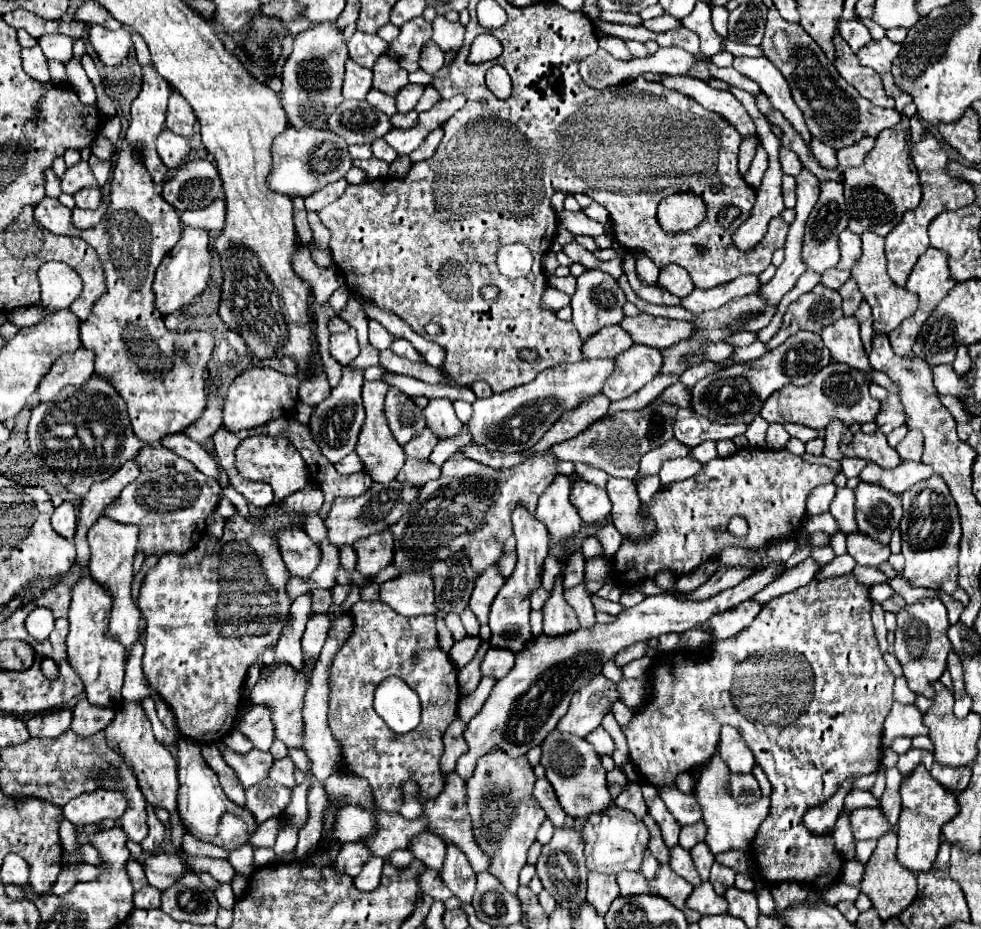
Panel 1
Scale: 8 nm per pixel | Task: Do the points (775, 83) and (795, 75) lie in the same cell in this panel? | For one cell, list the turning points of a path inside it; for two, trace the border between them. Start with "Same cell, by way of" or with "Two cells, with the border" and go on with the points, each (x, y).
Two cells, with the border (765, 56), (774, 63), (786, 78), (792, 92), (792, 97), (800, 111), (804, 114), (806, 125), (813, 138)

